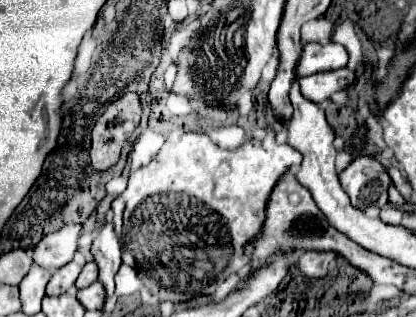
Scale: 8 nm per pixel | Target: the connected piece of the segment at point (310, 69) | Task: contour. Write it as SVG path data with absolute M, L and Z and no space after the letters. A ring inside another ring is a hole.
M309 42L303 46L295 72L297 72L297 76L309 76L315 72L337 70L337 68L345 68L347 60L349 60L349 54L341 44Z

